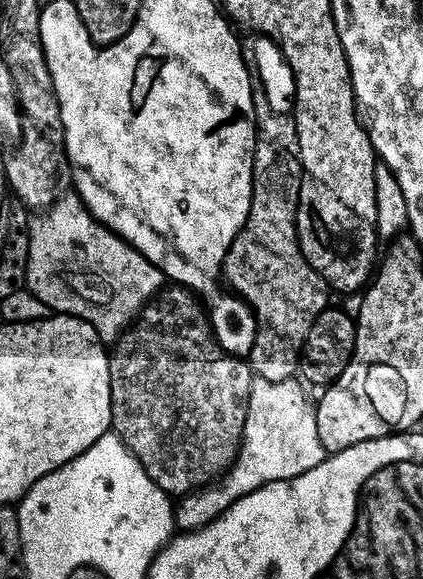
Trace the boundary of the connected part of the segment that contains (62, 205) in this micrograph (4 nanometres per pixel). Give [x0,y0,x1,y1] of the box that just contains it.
[27,189,166,345]

